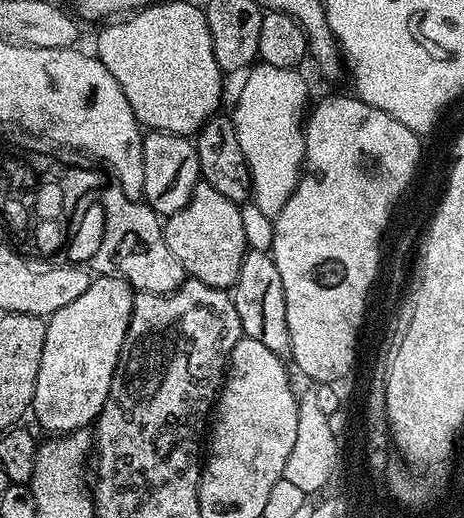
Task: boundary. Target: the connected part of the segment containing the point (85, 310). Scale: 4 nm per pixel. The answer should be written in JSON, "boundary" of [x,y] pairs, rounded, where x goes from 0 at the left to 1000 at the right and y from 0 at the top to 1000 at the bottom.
{"boundary":[[[254,531],[216,535],[200,550],[190,550],[155,589],[121,597],[99,616],[95,681],[86,681],[86,720],[78,720],[78,759],[69,780],[69,801],[110,842],[149,840],[155,832],[192,826],[224,790],[233,751],[241,743],[246,714],[276,643],[276,620],[284,612],[291,560]]]}

